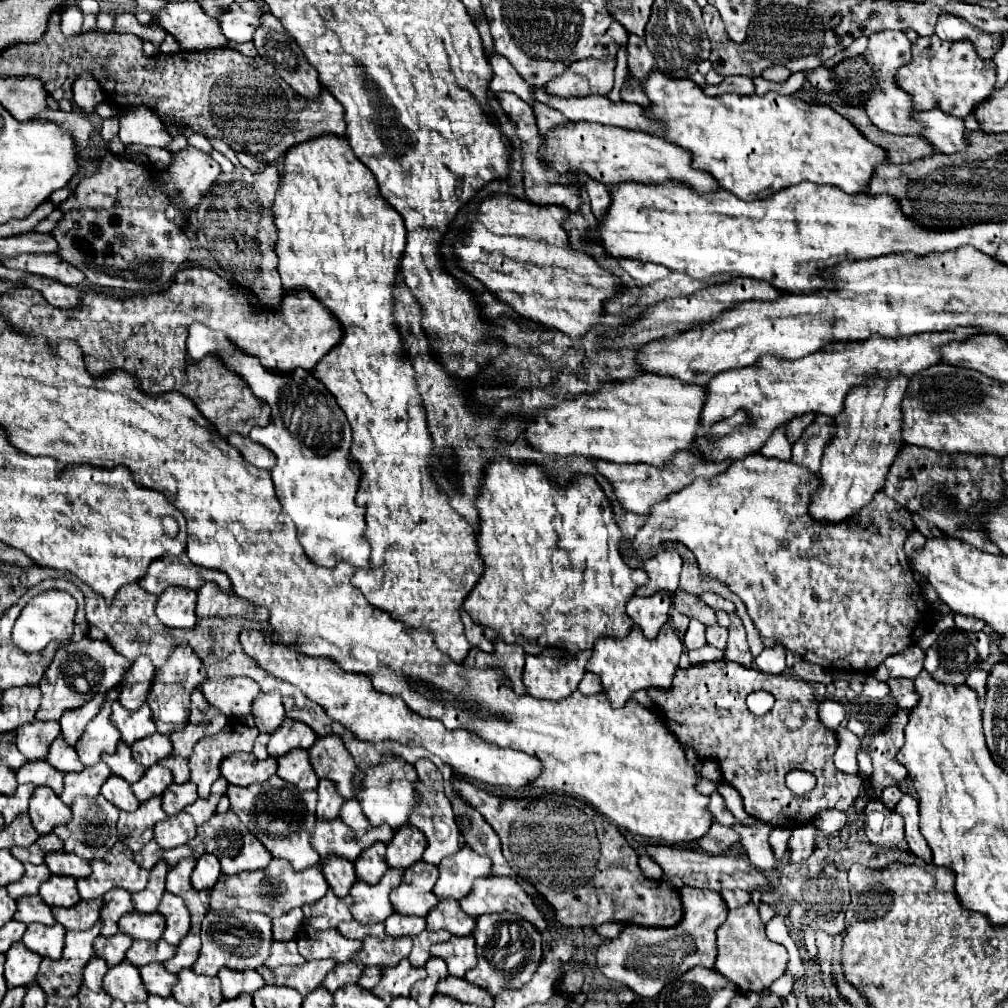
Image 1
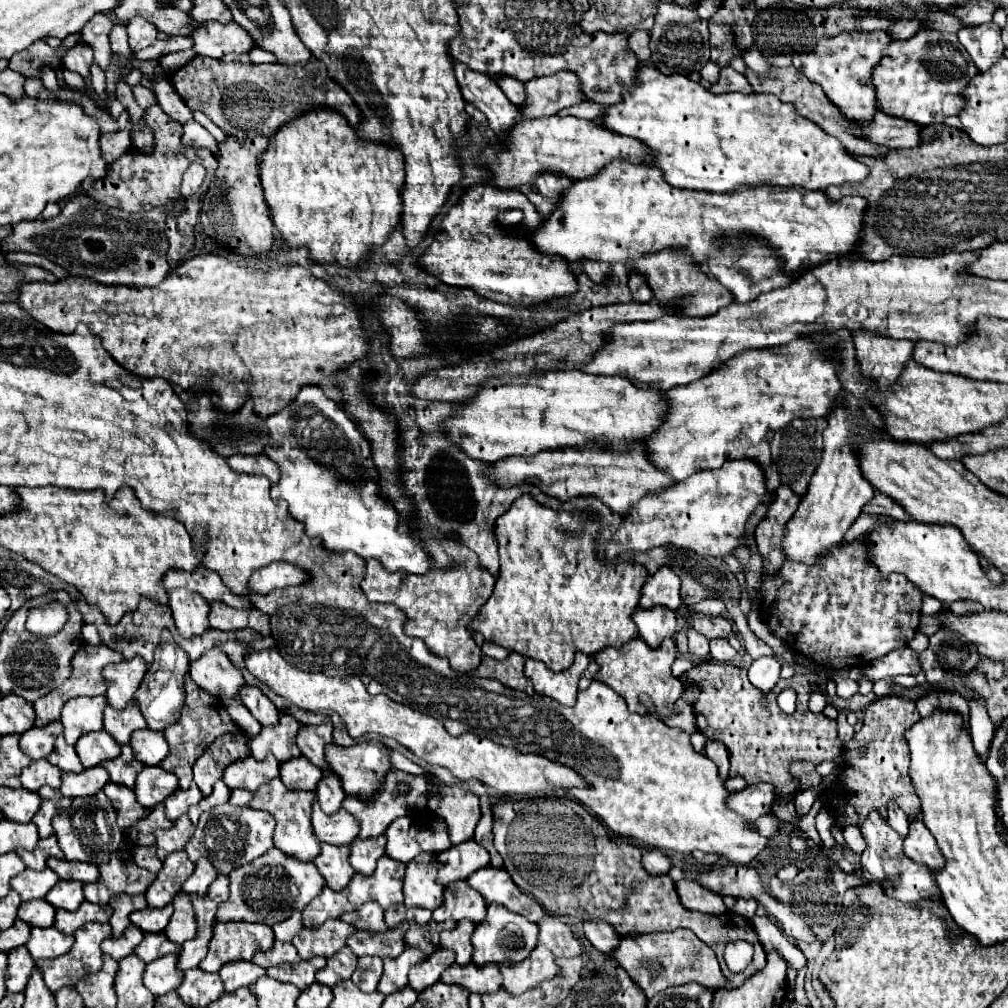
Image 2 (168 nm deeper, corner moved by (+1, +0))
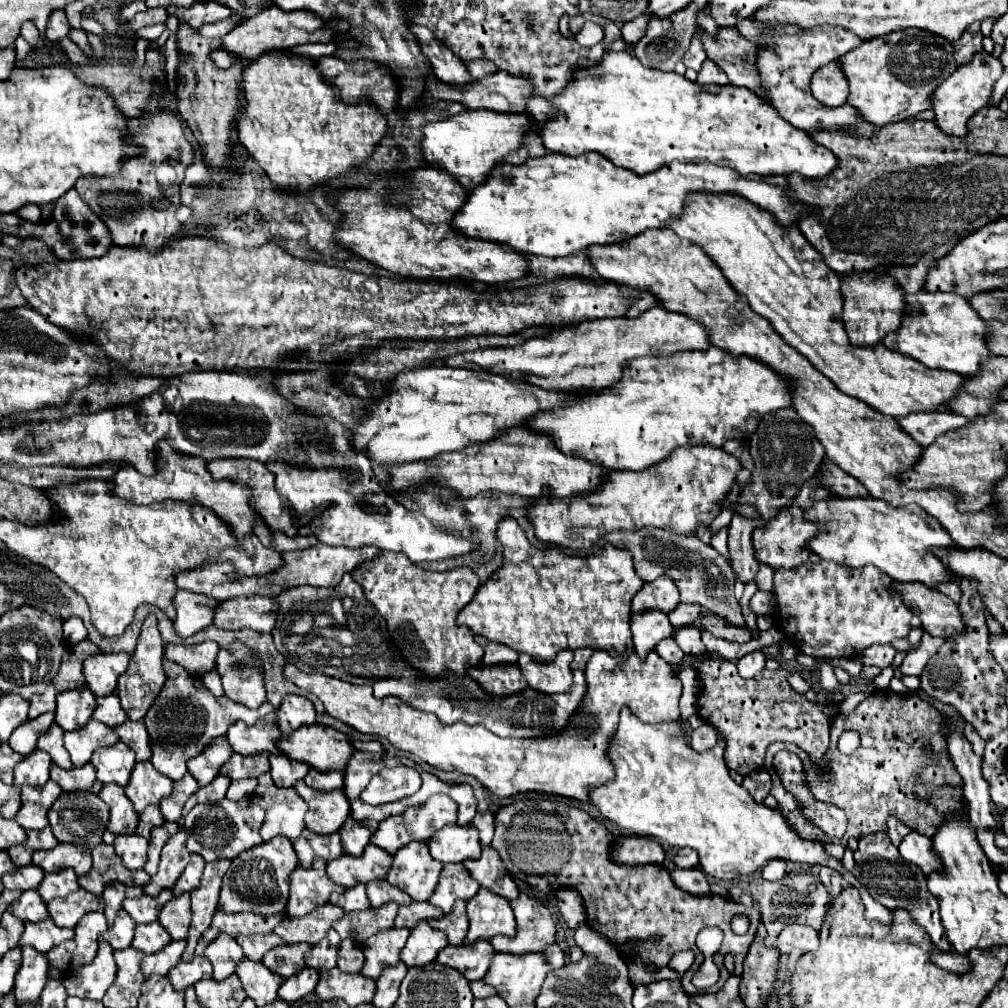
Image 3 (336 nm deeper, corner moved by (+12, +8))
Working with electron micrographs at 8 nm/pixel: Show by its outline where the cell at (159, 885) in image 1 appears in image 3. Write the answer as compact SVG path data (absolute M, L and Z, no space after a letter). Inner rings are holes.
M181 827L179 833L175 833L161 851L159 871L151 877L151 881L143 887L143 891L151 897L155 897L163 889L173 889L175 881L183 873L189 861L189 851L185 851L185 829Z

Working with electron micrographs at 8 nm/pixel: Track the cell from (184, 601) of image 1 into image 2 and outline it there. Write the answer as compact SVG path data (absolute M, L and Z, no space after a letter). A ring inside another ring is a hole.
M172 589L168 597L170 597L170 609L176 621L176 629L182 637L202 635L206 629L210 629L208 625L210 603L208 601L184 589Z

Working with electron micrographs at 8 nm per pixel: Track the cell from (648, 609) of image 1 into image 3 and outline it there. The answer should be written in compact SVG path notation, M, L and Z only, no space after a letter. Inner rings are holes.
M641 611L631 615L631 631L637 655L645 657L661 639L673 635L673 625L661 611Z

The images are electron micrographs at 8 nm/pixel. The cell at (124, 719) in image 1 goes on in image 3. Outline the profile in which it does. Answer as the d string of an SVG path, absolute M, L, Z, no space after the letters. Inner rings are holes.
M107 695L107 697L97 697L97 707L93 711L93 719L109 725L109 727L115 727L117 723L125 723L127 721L127 715L117 699L117 695Z

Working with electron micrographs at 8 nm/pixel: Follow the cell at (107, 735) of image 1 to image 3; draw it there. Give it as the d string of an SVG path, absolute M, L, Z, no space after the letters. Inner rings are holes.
M91 719L85 727L65 733L65 749L69 751L73 765L83 767L85 763L89 763L95 749L109 747L117 743L117 739L119 737L111 727Z

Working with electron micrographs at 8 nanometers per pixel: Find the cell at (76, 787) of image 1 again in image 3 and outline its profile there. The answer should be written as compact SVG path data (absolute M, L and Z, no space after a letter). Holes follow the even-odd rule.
M87 763L85 767L73 767L69 771L53 765L51 767L51 779L63 791L89 791L97 783L97 777L95 777L91 763Z

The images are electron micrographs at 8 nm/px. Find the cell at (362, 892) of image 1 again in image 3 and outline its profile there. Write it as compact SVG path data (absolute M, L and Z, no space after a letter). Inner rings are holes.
M367 845L361 857L343 855L327 865L327 875L333 883L351 889L357 883L371 883L383 881L389 873L393 857L387 851L381 851L377 845Z

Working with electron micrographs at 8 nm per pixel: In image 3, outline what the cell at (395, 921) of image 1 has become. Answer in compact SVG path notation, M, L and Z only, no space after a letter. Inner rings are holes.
M387 881L385 883L373 883L373 887L367 887L367 895L369 895L371 907L381 907L389 901L395 901L399 905L409 905L411 903L409 895L405 895L399 887L389 885Z

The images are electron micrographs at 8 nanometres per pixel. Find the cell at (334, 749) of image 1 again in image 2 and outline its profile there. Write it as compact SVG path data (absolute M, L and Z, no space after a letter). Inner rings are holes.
M324 717L320 725L302 725L296 737L296 743L300 747L300 753L312 761L322 771L328 771L328 763L324 761L324 747L332 743L332 721L330 717Z

